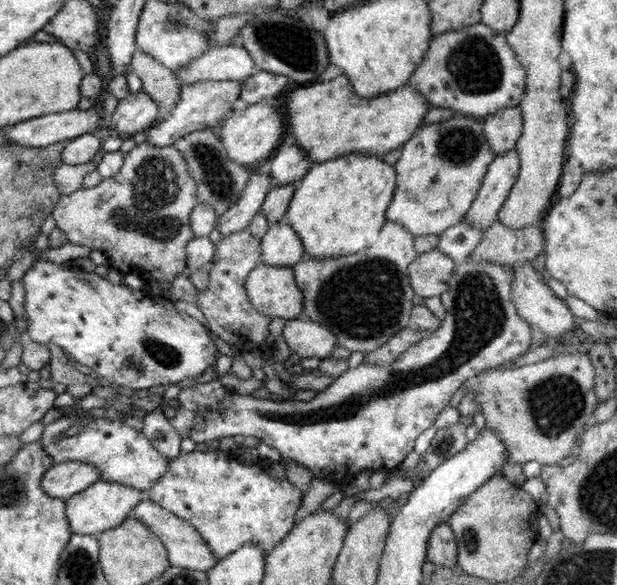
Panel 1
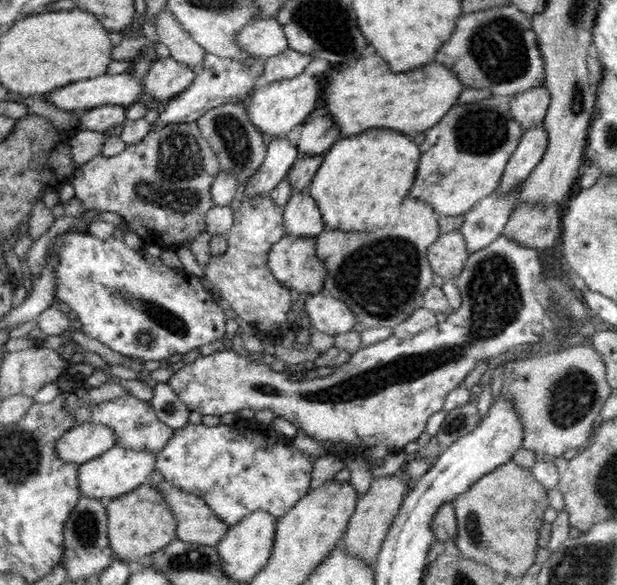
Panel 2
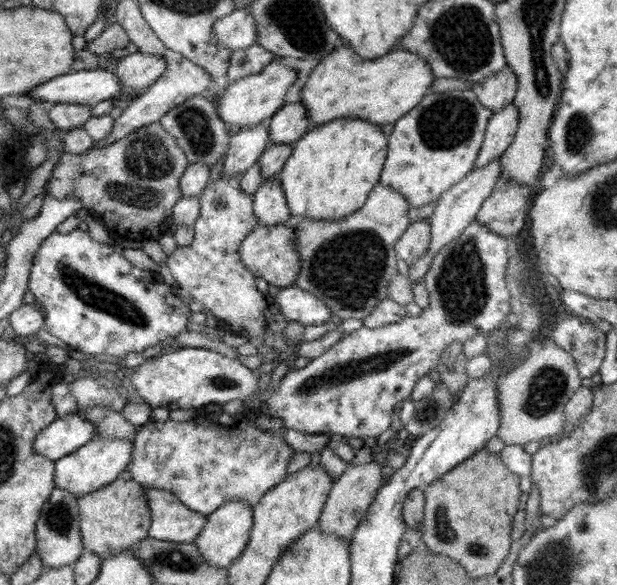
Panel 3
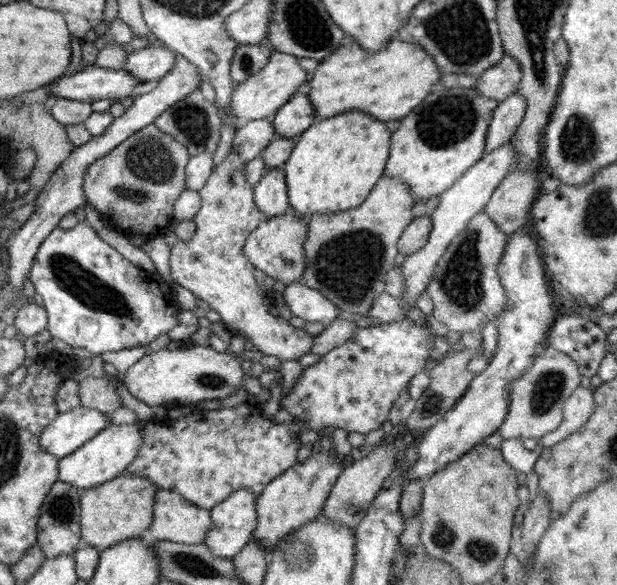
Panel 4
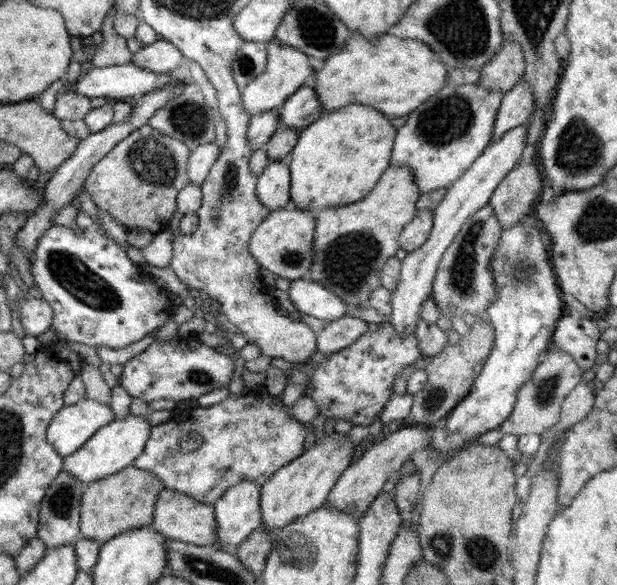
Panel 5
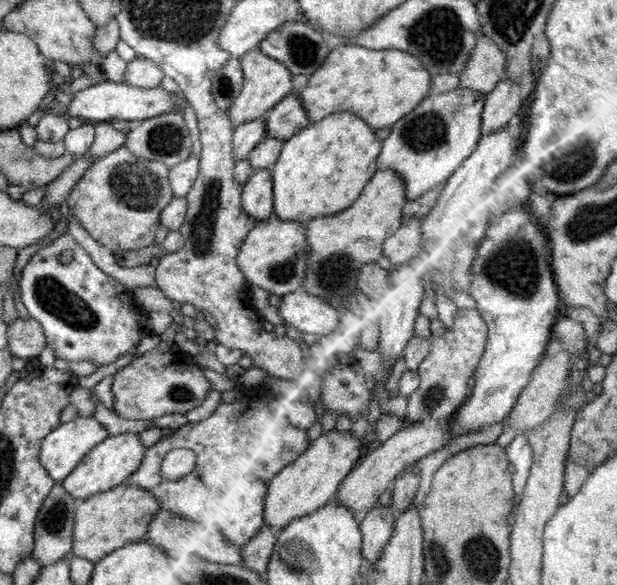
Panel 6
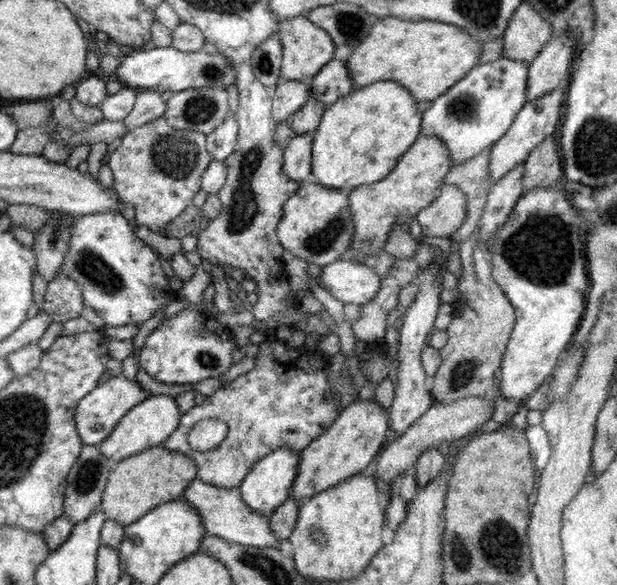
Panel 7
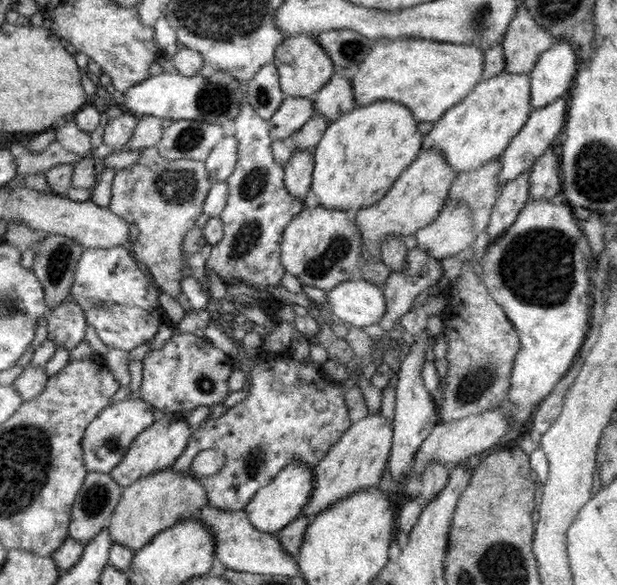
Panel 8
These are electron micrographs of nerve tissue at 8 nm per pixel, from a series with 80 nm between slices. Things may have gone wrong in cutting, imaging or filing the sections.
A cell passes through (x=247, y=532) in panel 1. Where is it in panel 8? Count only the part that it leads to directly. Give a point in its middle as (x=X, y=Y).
(x=295, y=413)

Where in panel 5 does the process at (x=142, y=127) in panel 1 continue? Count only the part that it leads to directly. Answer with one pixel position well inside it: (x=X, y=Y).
(x=161, y=57)

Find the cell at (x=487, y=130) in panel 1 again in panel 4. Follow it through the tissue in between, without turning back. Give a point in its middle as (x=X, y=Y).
(x=503, y=80)

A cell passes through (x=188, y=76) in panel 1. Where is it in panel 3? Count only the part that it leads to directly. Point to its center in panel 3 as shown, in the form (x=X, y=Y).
(x=237, y=31)

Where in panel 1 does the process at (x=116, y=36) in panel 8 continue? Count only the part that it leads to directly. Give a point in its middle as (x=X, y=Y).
(x=76, y=26)

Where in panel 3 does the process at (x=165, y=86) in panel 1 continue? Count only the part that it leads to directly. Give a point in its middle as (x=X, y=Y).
(x=129, y=15)

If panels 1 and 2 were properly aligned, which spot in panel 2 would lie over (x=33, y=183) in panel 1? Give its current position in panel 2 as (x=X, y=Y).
(x=55, y=150)

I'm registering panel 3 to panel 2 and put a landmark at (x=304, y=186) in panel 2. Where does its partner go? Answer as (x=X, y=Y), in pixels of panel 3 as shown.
(x=270, y=182)

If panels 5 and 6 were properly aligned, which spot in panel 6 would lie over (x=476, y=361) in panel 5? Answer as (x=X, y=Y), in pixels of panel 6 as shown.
(x=471, y=364)

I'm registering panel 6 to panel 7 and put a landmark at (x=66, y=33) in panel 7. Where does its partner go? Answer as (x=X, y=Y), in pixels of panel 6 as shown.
(x=26, y=66)

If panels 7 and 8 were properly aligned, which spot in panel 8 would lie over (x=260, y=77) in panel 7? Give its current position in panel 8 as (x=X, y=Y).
(x=256, y=104)

